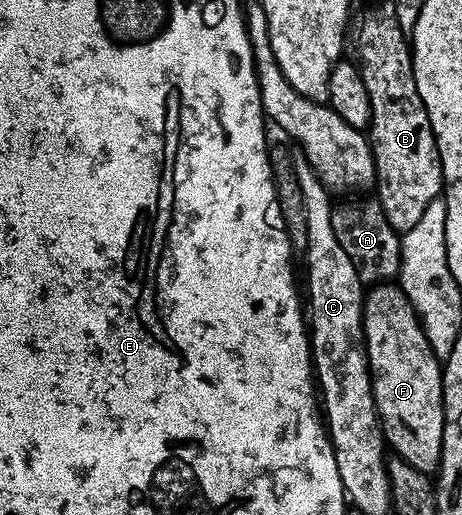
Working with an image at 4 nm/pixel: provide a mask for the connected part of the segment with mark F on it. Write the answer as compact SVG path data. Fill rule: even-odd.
M400 284L374 285L365 293L363 331L373 398L386 446L411 467L436 474L445 426L445 403L441 399L443 365L431 351L417 312Z

